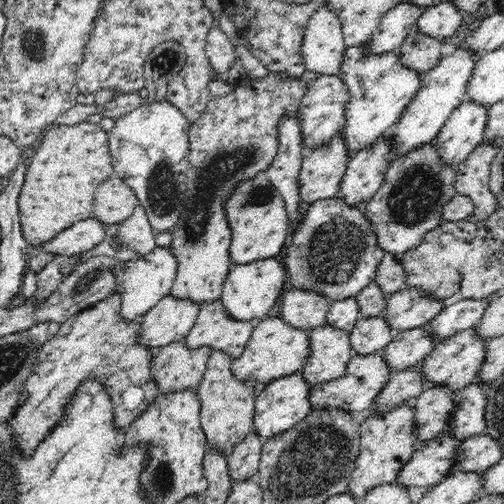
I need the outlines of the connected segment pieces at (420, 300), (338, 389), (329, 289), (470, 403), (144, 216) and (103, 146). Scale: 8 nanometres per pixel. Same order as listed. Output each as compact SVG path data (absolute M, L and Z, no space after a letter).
M409 285L390 294L382 317L393 329L412 330L428 325L449 303L422 293L420 287Z
M377 352L365 356L364 354L355 353L348 370L344 376L329 380L325 383L316 383L311 388L310 403L314 409L344 409L352 412L362 412L366 408L372 409L379 395L386 388L388 380L394 370L390 369L388 360L382 352Z
M340 195L313 202L292 240L287 258L282 262L290 274L293 288L310 289L330 300L355 297L366 288L376 278L386 253L378 243L376 229L363 205L348 204Z
M477 379L455 392L456 408L448 429L456 433L460 440L472 435L488 433L486 406L488 404L487 387Z
M138 203L133 210L132 216L122 221L121 227L116 232L118 239L141 256L152 252L156 247L155 230L148 219L148 213L142 203Z
M87 121L74 126L53 124L40 147L27 162L27 171L18 197L22 236L34 255L52 238L79 220L92 217L95 190L113 176L108 133Z

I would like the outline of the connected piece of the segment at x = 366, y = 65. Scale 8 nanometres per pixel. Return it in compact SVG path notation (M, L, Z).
M368 42L346 47L337 74L348 85L350 100L346 105L346 139L348 152L370 148L379 137L388 135L395 127L408 104L414 100L422 86L423 75L402 61L396 50L368 53Z

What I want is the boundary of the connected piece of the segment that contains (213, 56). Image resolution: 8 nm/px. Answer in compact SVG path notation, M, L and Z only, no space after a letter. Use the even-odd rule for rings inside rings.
M220 25L210 27L205 40L205 53L212 65L212 70L227 76L227 72L232 68L236 52L232 40Z

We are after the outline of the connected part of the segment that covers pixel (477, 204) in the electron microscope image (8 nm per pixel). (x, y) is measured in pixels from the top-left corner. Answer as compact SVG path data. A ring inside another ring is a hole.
M484 140L457 167L456 191L474 201L474 214L468 220L482 222L497 209L498 200L490 190L492 160L498 154L498 142Z

